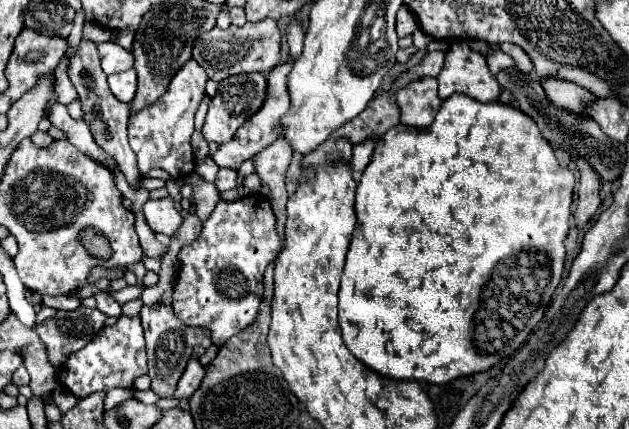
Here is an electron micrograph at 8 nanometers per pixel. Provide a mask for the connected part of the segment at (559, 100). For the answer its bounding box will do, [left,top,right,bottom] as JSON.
[543,79,593,113]

